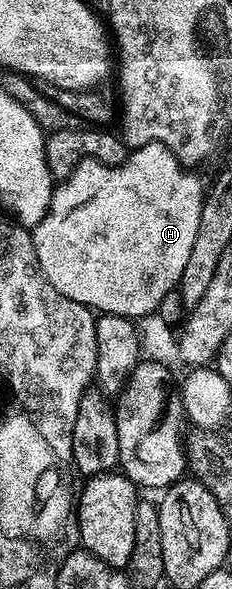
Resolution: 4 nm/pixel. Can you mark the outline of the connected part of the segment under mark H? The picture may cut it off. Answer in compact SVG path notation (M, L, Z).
M156 141L131 149L120 165L83 161L50 190L47 214L31 233L45 279L65 299L73 299L73 303L81 303L99 315L112 313L140 319L146 313L154 314L178 286L201 223L205 185L189 173L192 172L185 171L174 155Z

